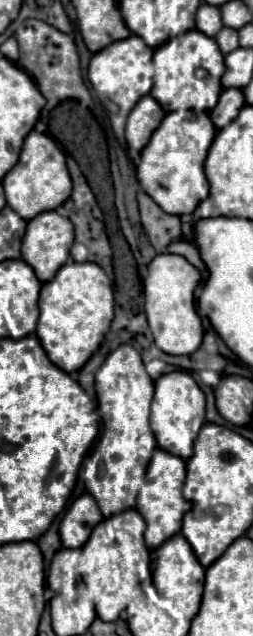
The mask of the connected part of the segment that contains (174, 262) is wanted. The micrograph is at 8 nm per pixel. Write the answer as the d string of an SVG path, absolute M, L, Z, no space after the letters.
M159 254L149 264L149 276L145 280L145 314L149 320L149 330L155 338L157 348L165 354L185 356L193 354L203 340L201 318L195 312L195 288L201 276L185 258L175 254Z

